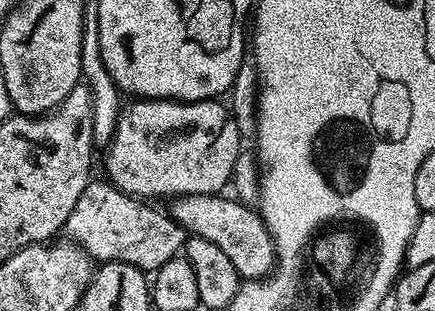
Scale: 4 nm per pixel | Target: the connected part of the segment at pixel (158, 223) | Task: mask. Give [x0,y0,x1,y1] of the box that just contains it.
[63,181,187,273]

